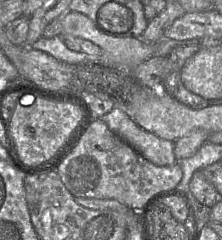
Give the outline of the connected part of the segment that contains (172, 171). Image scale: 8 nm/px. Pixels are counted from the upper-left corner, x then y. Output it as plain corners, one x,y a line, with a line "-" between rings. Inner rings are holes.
95,119
57,173
74,197
114,199
138,211
152,198
172,191
183,172
178,163
156,166
114,134
101,119

